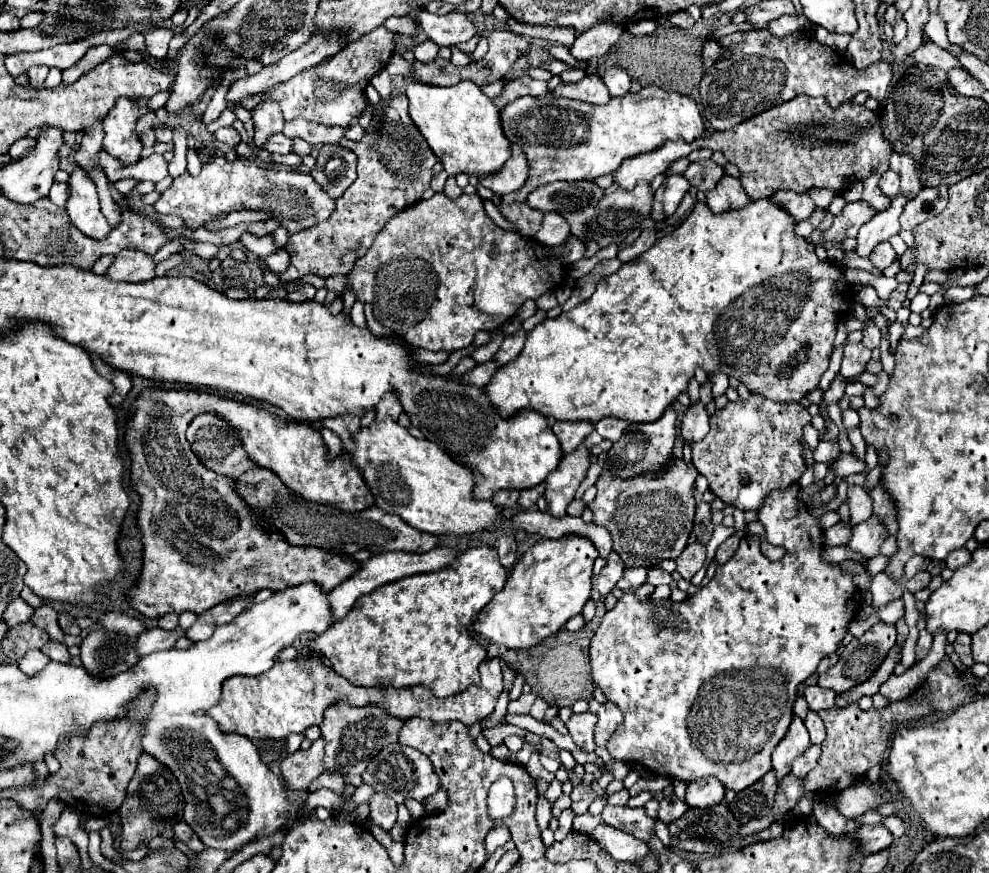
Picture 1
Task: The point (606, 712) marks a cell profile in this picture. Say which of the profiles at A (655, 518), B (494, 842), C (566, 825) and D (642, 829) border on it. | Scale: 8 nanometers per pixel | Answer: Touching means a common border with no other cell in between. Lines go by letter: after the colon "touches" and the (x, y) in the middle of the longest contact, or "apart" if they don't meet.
A: apart
B: apart
C: apart
D: apart

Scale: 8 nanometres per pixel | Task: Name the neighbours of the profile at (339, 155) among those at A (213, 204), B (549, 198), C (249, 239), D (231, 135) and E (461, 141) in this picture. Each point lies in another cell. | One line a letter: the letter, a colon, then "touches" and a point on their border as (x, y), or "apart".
A: touches (321, 187)
B: apart
C: apart
D: apart
E: apart

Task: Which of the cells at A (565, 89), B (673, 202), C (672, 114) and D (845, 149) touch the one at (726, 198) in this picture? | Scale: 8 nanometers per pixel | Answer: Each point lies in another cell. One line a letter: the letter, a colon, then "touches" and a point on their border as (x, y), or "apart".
A: apart
B: apart
C: apart
D: touches (744, 191)

